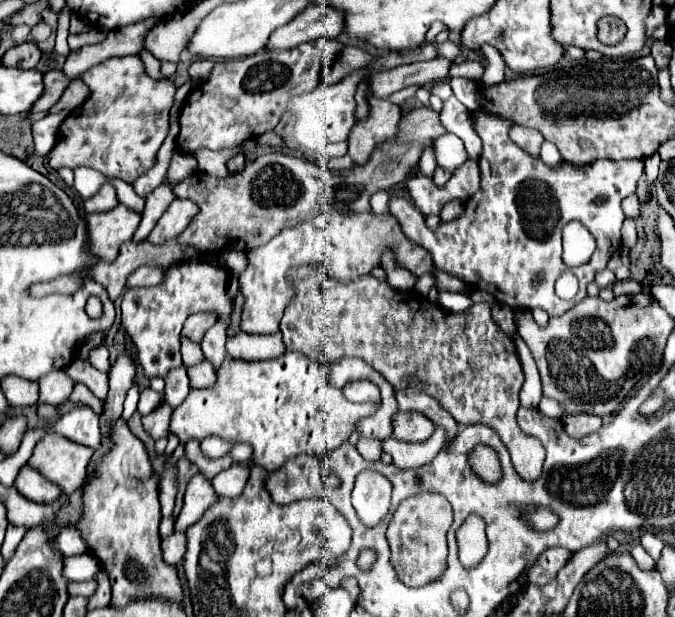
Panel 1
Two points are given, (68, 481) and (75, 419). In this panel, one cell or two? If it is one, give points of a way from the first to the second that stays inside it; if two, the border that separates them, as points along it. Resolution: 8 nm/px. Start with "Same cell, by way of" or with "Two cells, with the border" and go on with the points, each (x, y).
Two cells, with the border (48, 431), (62, 434), (62, 436), (95, 451)

